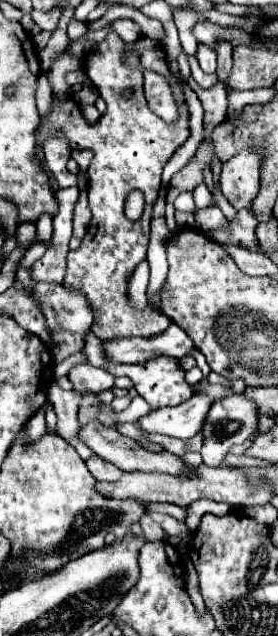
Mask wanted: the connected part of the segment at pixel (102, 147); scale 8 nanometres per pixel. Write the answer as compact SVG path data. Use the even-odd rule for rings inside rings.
M110 31L102 43L94 45L84 55L84 71L90 77L90 81L94 81L100 97L104 97L104 101L106 101L104 115L94 125L90 125L90 123L86 123L86 119L82 117L80 107L76 107L76 103L72 99L54 101L52 103L52 111L48 113L48 117L44 117L42 131L38 135L44 141L54 131L62 131L68 137L72 147L84 147L84 149L92 149L94 151L94 159L92 159L92 163L88 167L88 199L90 199L90 209L92 209L92 221L88 225L88 233L82 239L82 245L76 251L68 253L68 271L66 271L64 285L68 289L80 291L86 297L86 301L90 303L90 307L94 311L92 331L102 341L110 341L114 337L150 337L150 335L158 335L162 331L166 331L166 327L170 325L166 315L154 313L148 307L144 311L132 309L132 305L128 303L128 297L126 297L126 281L128 281L128 277L131 277L138 265L138 261L146 259L146 247L148 247L148 239L150 239L150 215L152 215L154 201L158 197L162 169L168 163L168 159L174 155L174 151L178 147L182 147L186 143L186 139L190 137L190 111L188 111L188 105L186 105L186 97L184 97L182 87L180 87L180 81L170 73L168 63L166 63L166 53L164 53L164 49L160 45L162 45L160 41L154 41L154 39L144 37L144 35L140 39L136 39L134 43L124 43L118 37L118 33ZM126 51L134 51L134 53L140 55L140 63L136 67L128 67L124 63L124 53ZM148 69L164 75L168 79L168 83L172 85L176 101L180 101L180 119L174 125L166 125L160 117L156 117L148 109L148 103L144 99L144 89L142 89L142 73L148 71ZM126 89L132 91L132 95L128 99L122 97L122 93ZM136 189L144 193L146 203L144 203L142 217L138 221L130 221L124 215L124 201L126 201L128 193L136 191Z

